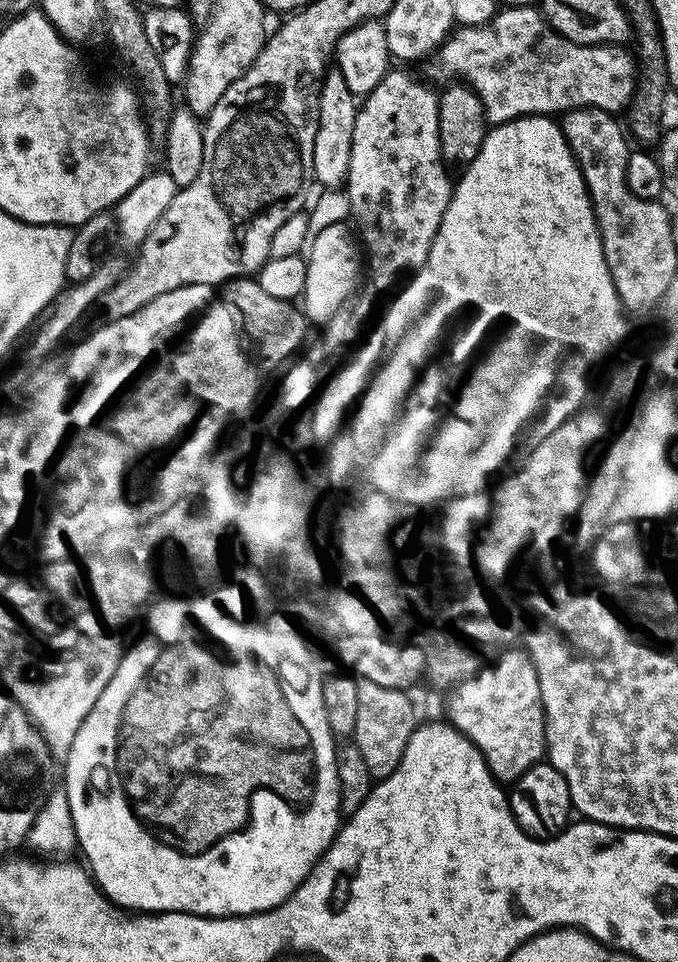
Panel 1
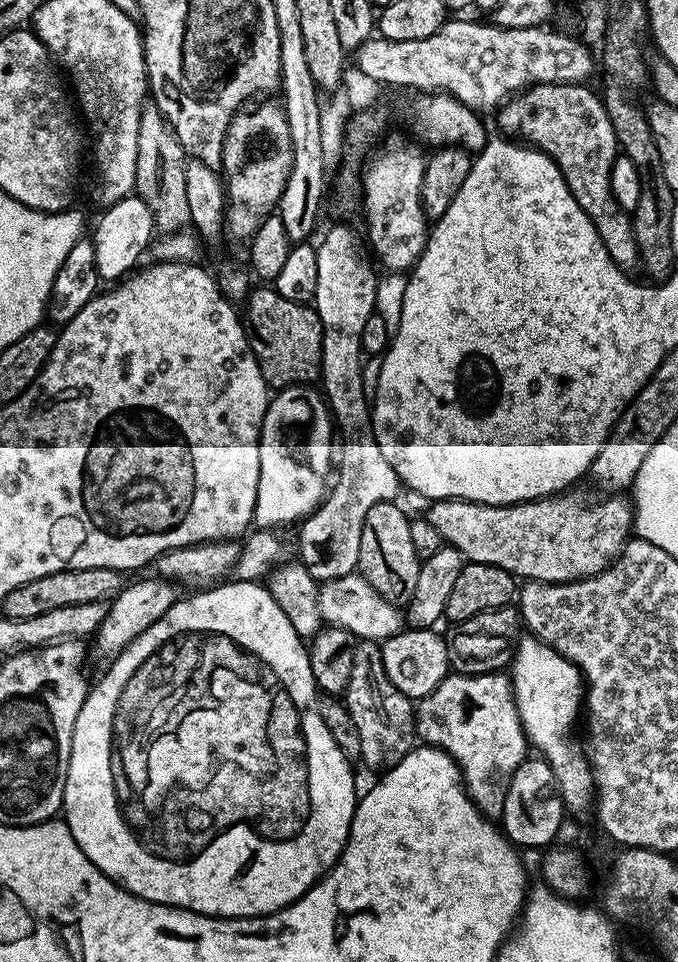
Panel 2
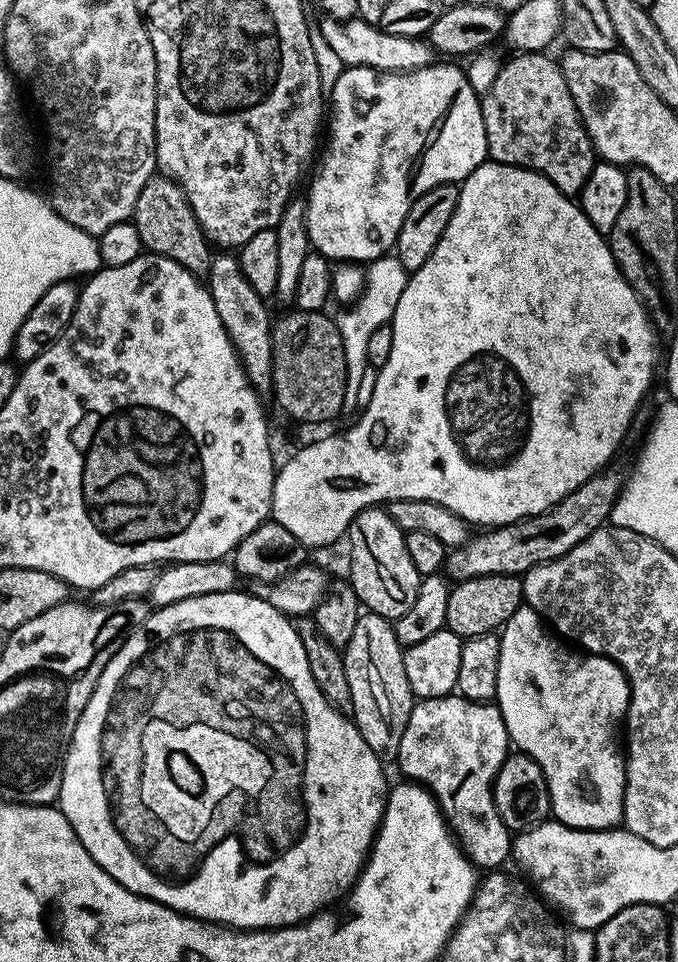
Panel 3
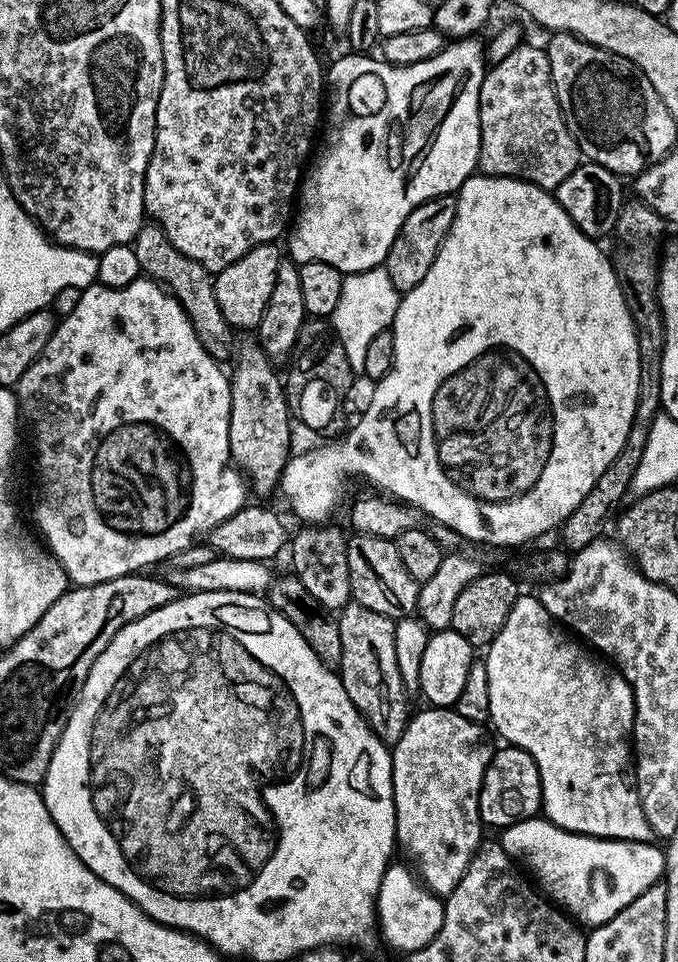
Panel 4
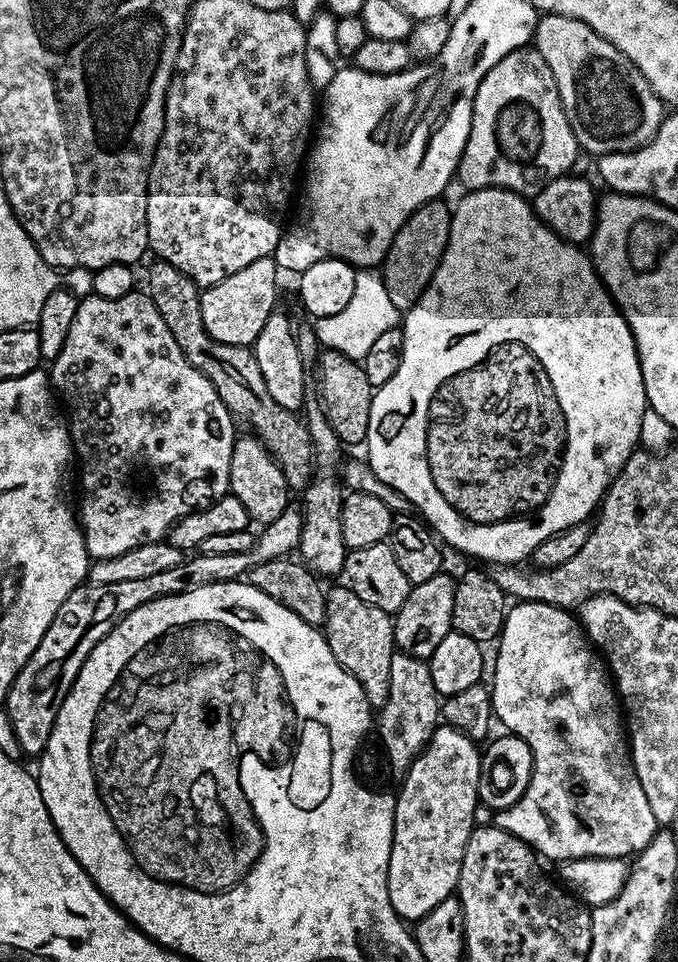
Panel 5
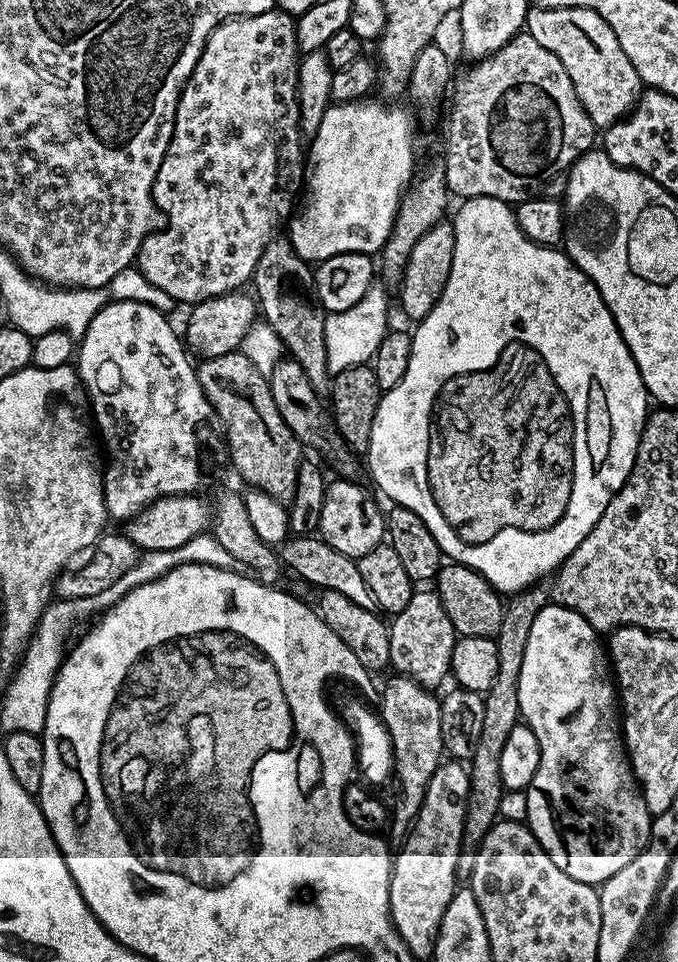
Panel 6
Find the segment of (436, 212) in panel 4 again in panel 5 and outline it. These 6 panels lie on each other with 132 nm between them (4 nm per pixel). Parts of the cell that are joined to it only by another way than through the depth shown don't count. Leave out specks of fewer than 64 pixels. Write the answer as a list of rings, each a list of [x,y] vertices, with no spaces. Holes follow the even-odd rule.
[[[440,198],[427,200],[422,206],[418,206],[418,210],[414,210],[410,218],[406,218],[398,234],[394,234],[388,253],[383,258],[382,275],[386,294],[402,314],[408,313],[416,305],[418,298],[422,298],[426,286],[434,278],[434,270],[438,270],[442,262],[452,225],[452,208],[442,201]]]

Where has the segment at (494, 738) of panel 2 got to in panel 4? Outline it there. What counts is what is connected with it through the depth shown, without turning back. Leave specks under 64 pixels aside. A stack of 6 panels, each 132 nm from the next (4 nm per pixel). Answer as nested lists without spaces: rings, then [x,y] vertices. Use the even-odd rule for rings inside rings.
[[[424,706],[420,713],[409,719],[402,738],[391,749],[392,793],[396,811],[396,842],[399,851],[409,856],[421,881],[438,897],[447,898],[462,882],[472,856],[479,850],[482,825],[477,812],[478,793],[486,766],[492,761],[494,743],[488,737],[489,729],[479,720],[462,718],[452,708]]]

